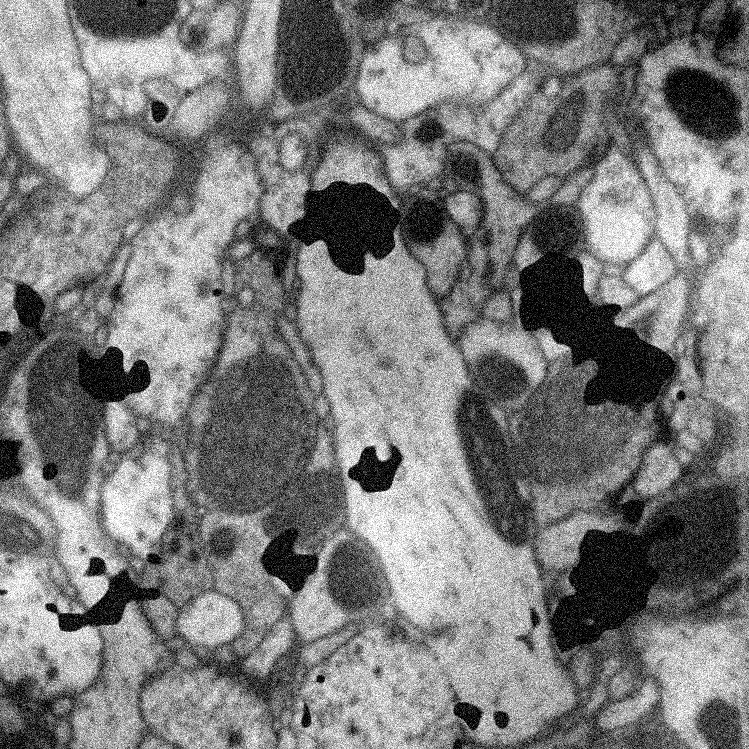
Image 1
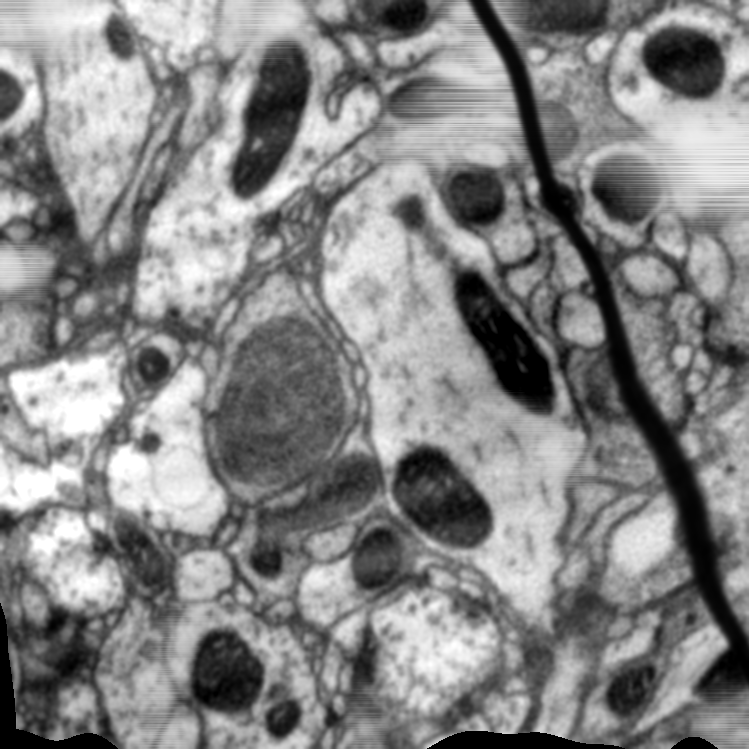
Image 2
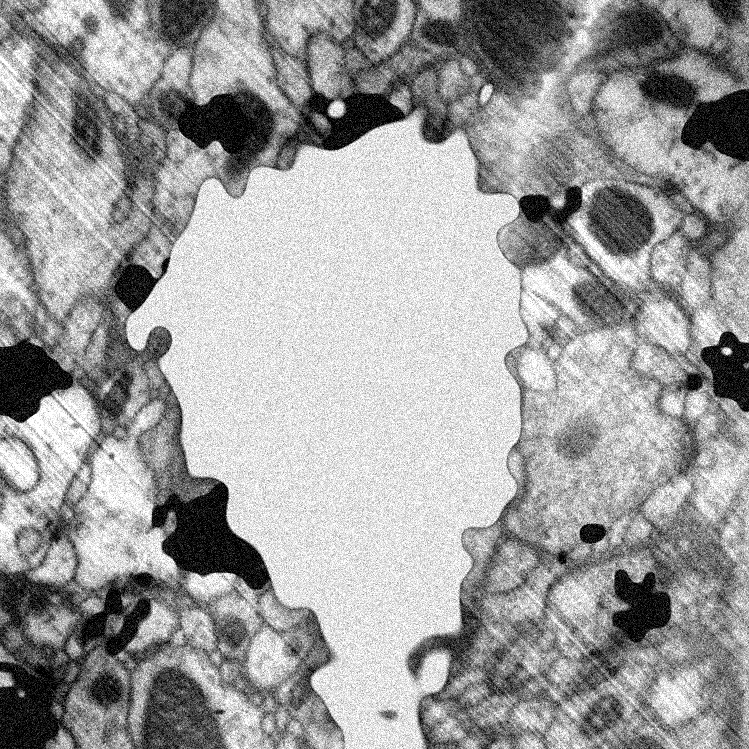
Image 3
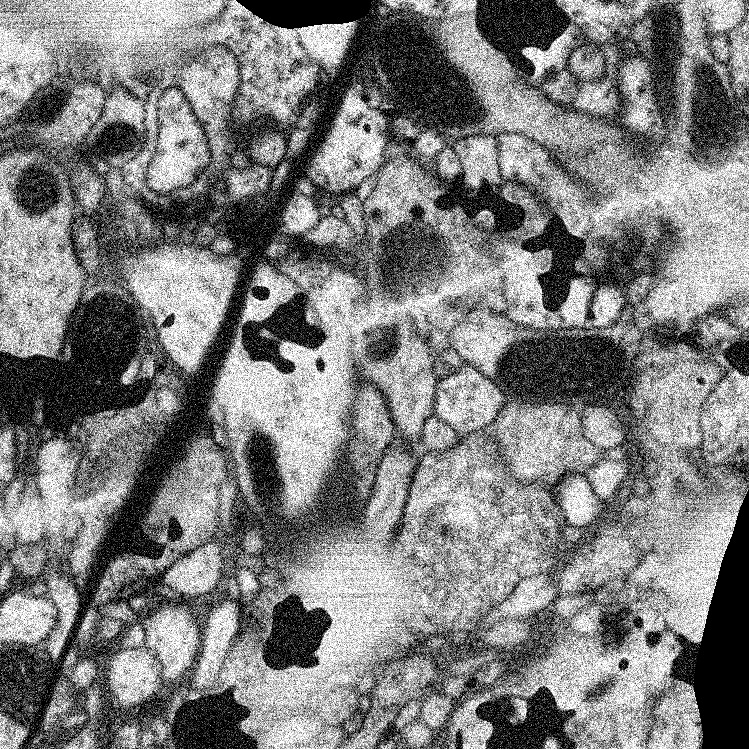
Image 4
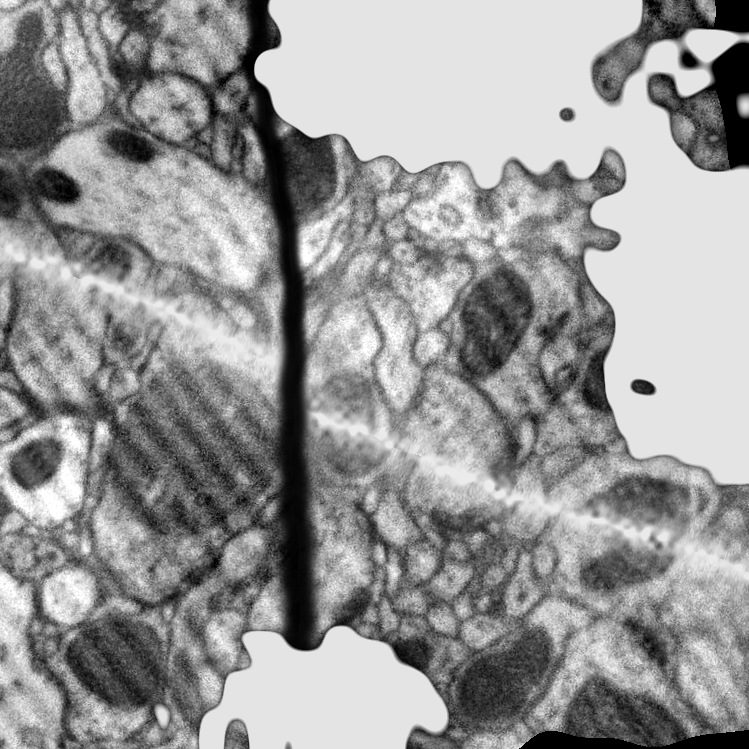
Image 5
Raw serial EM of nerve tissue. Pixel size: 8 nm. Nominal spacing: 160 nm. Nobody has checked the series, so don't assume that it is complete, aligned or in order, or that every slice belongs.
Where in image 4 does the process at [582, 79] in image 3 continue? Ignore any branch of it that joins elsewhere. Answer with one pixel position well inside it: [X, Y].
[478, 155]

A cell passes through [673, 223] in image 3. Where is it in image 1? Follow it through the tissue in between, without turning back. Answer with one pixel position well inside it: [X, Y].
[619, 217]

